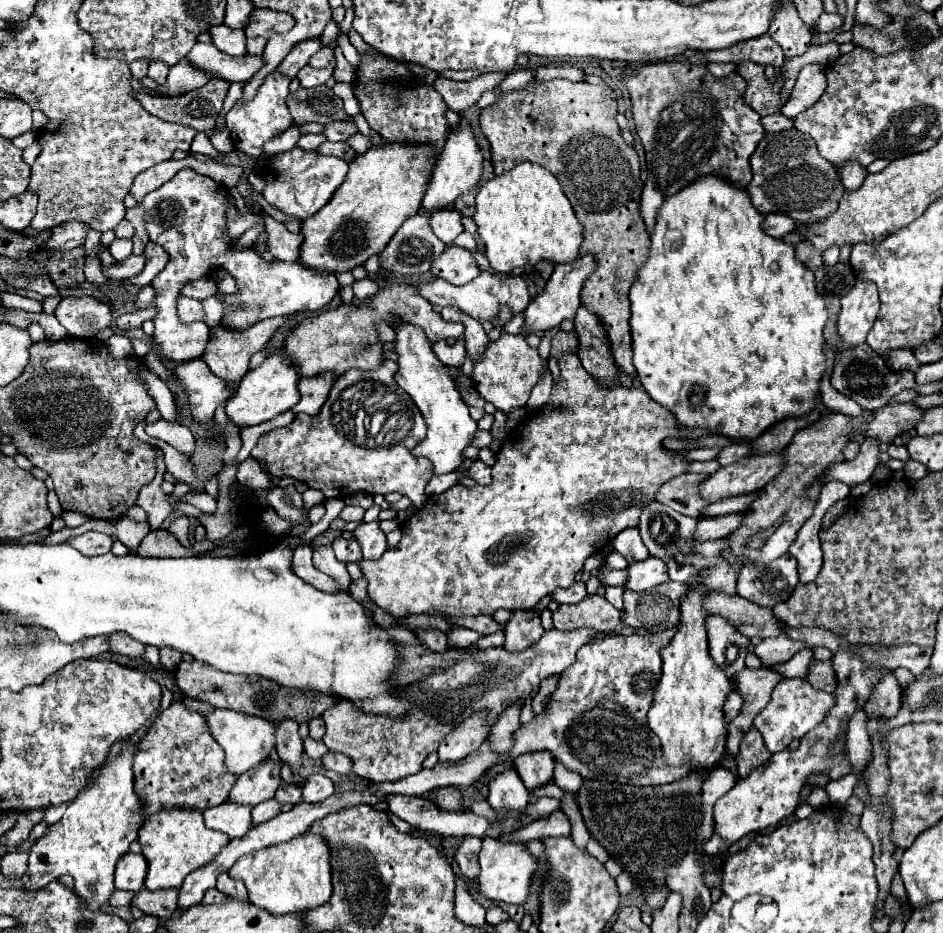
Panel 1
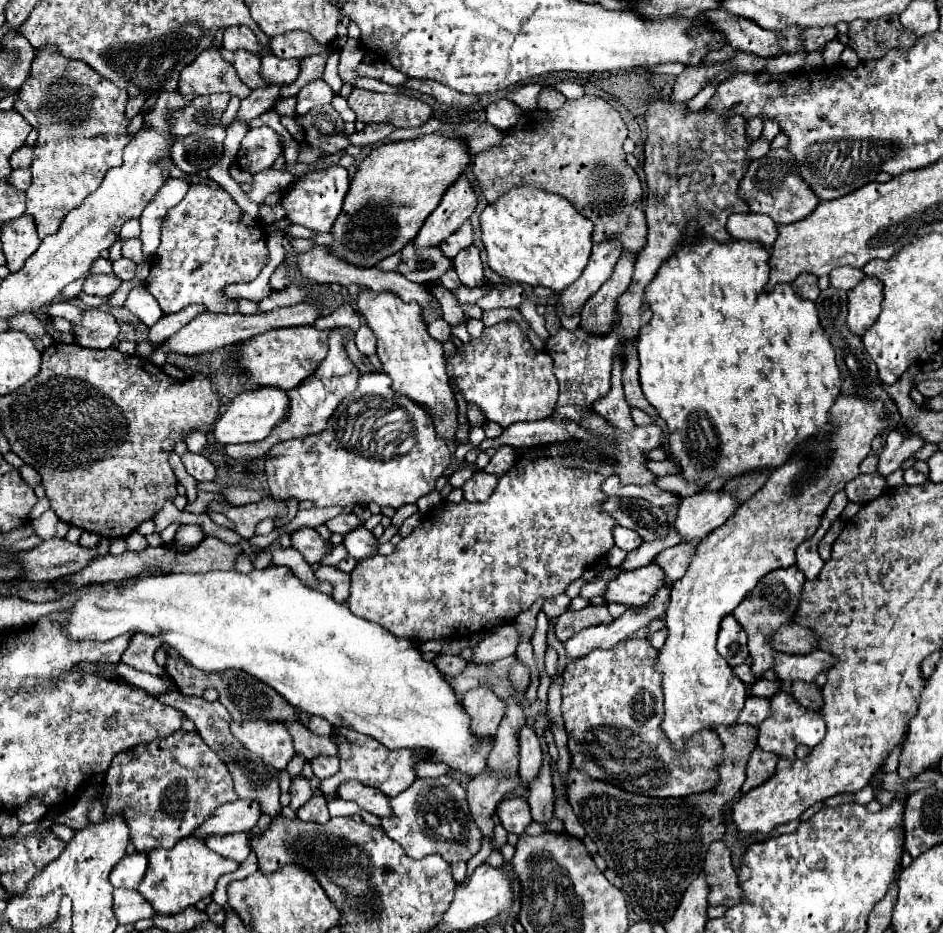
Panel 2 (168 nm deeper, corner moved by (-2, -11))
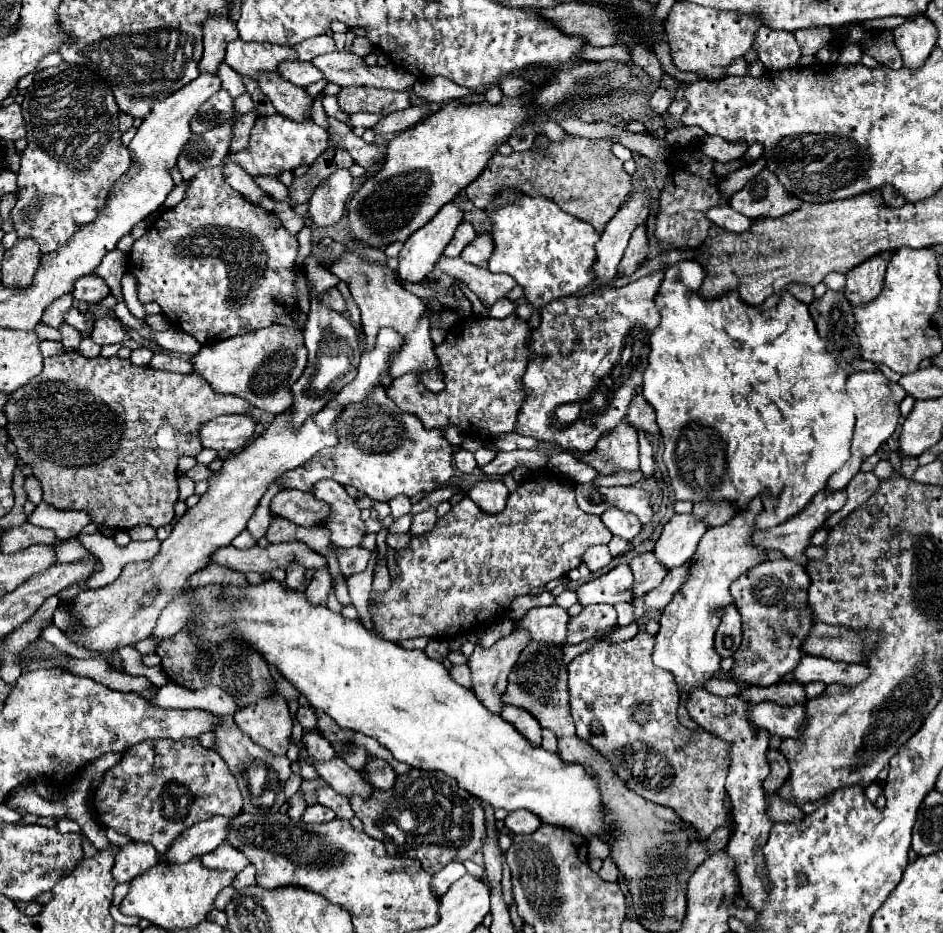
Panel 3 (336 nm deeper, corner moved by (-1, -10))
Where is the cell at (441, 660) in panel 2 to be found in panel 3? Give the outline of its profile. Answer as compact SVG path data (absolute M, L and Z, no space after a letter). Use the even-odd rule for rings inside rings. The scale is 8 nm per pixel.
M463 664L463 666L451 666L449 674L451 674L451 678L453 678L455 682L459 682L461 686L465 686L465 688L471 686L471 672L469 672L467 664Z

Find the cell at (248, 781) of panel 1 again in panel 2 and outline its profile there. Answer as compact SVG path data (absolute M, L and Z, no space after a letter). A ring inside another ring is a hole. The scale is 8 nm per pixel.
M238 799L234 803L224 803L210 815L202 825L192 831L192 837L206 841L212 835L230 835L230 833L250 833L250 829L260 819L260 807L256 801Z

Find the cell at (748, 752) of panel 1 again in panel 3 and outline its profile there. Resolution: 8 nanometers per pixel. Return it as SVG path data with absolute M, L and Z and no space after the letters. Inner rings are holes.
M767 750L767 762L769 762L769 776L763 782L763 788L767 794L773 794L789 776L789 766L785 756L779 750Z

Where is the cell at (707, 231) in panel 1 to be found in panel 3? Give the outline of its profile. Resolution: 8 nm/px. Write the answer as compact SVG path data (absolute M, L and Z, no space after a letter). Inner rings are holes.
M681 260L665 270L665 278L655 296L655 306L661 314L661 324L657 326L657 330L653 330L653 336L651 336L649 364L643 372L643 396L657 412L657 424L659 424L663 444L665 444L663 460L669 470L677 500L691 500L691 502L701 502L701 500L711 500L711 498L713 500L733 500L733 502L737 502L737 510L741 510L757 494L763 494L765 502L769 502L773 496L781 496L773 506L765 506L763 514L759 514L755 518L757 528L767 530L767 528L773 528L773 526L785 522L787 518L795 516L797 512L801 512L807 506L807 502L825 488L827 478L849 460L851 436L853 436L853 426L855 426L853 424L855 406L843 394L847 378L845 378L843 370L837 366L837 360L827 352L825 340L817 334L813 316L811 316L807 304L803 304L789 292L777 292L777 296L769 296L761 306L745 304L739 298L739 294L735 294L735 292L727 292L719 298L705 300L699 296L699 288L701 288L703 280L705 280L705 268L697 260Z

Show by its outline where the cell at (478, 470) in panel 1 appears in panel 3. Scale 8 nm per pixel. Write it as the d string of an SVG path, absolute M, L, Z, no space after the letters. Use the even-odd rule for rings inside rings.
M481 480L477 482L467 496L485 512L497 514L505 508L505 500L509 496L509 490L501 480Z

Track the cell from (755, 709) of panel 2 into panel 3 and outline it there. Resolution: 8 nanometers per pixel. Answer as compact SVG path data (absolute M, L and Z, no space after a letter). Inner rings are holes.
M761 702L761 704L749 704L751 708L751 720L753 726L763 726L763 730L769 730L769 734L777 734L781 738L797 738L799 726L805 720L805 706L791 706L783 708L773 702Z

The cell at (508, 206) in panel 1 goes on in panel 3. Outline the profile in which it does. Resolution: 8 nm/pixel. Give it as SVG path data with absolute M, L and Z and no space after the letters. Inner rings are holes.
M521 196L517 202L507 202L491 210L489 220L491 238L495 242L489 270L513 276L517 284L525 288L525 298L535 308L541 308L551 300L571 296L593 280L593 246L599 240L599 232L589 222L565 214L549 198Z

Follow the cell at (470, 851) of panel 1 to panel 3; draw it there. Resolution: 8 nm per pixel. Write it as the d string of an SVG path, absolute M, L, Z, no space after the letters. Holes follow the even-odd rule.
M451 862L449 866L445 866L441 872L433 874L433 886L437 890L437 894L443 894L449 890L449 886L459 880L463 874L465 874L465 866L461 862Z

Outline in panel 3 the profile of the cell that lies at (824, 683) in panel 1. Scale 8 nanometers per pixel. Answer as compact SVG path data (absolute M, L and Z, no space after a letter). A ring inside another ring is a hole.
M777 682L773 686L749 686L743 690L747 702L775 702L779 706L803 706L807 702L805 688L799 682Z

